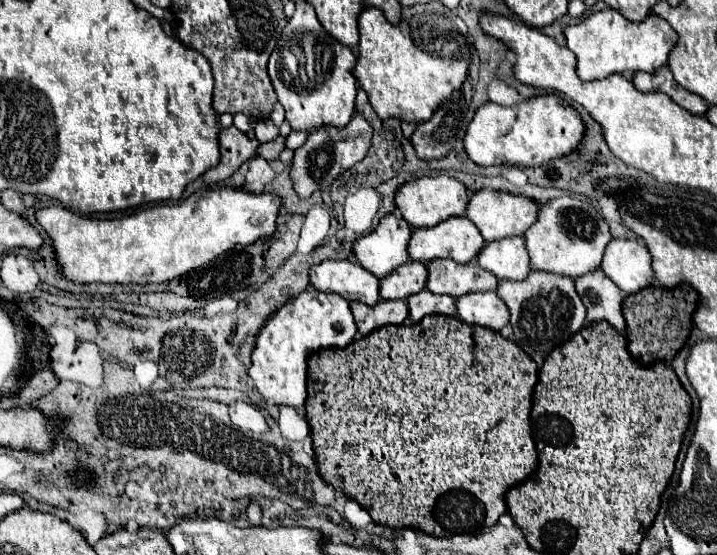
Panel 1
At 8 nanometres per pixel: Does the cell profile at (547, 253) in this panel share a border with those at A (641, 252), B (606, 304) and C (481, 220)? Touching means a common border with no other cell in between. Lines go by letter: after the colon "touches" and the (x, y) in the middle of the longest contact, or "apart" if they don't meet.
A: touches (604, 252)
B: touches (586, 274)
C: touches (533, 223)

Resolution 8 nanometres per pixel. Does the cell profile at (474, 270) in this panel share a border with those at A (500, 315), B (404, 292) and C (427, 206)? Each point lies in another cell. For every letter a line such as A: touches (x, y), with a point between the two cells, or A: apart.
A: touches (474, 292)
B: touches (427, 277)
C: apart

